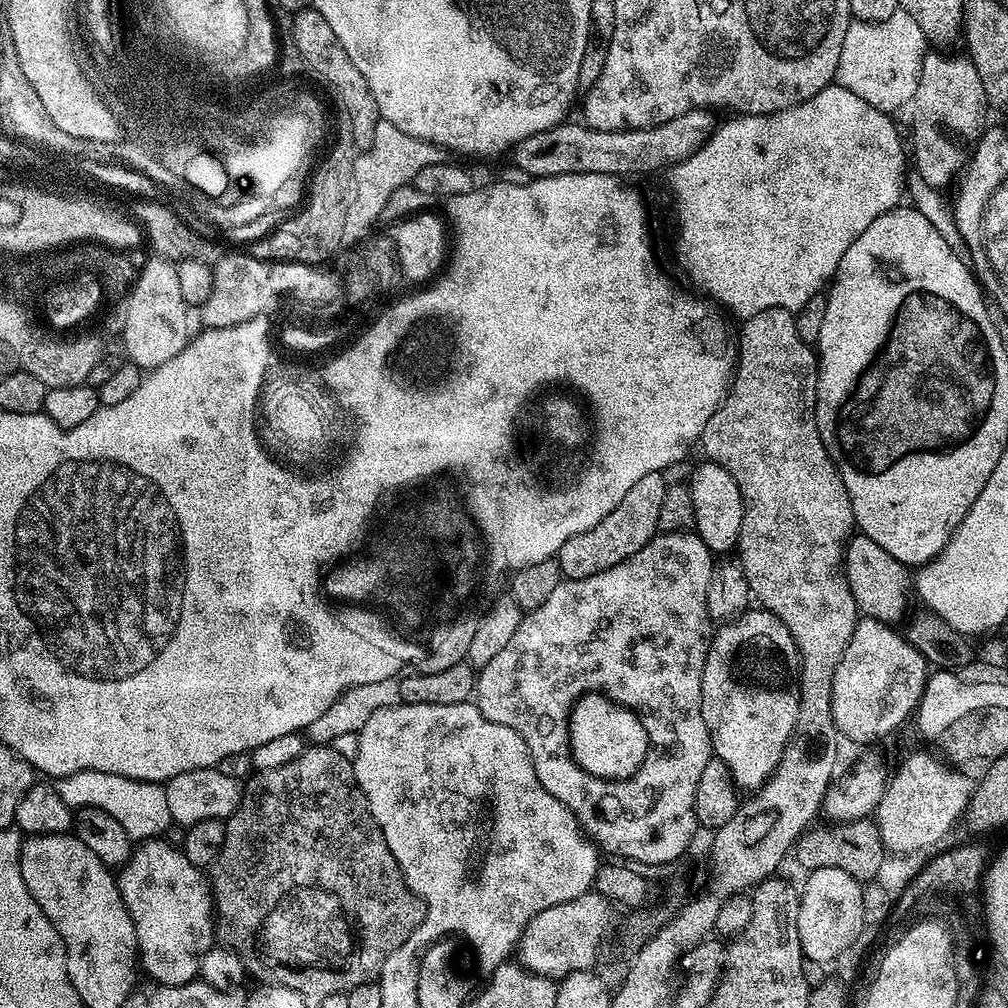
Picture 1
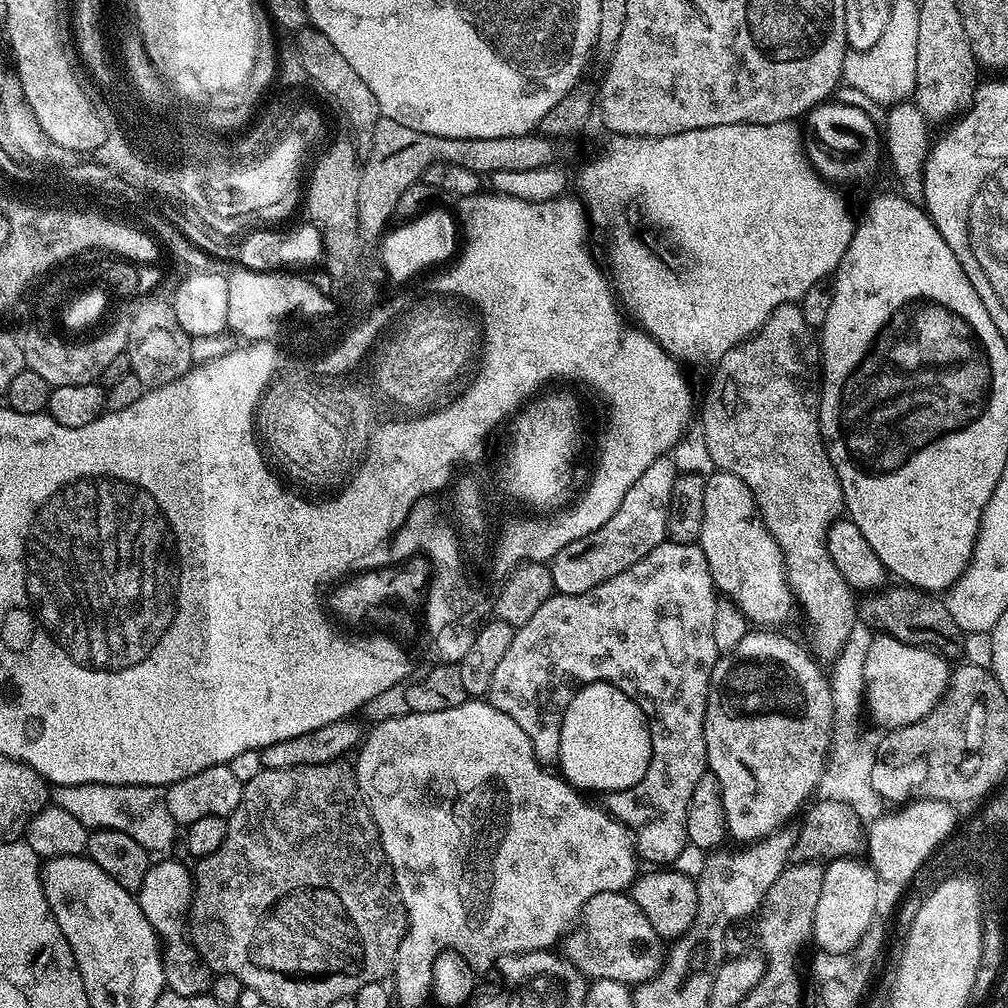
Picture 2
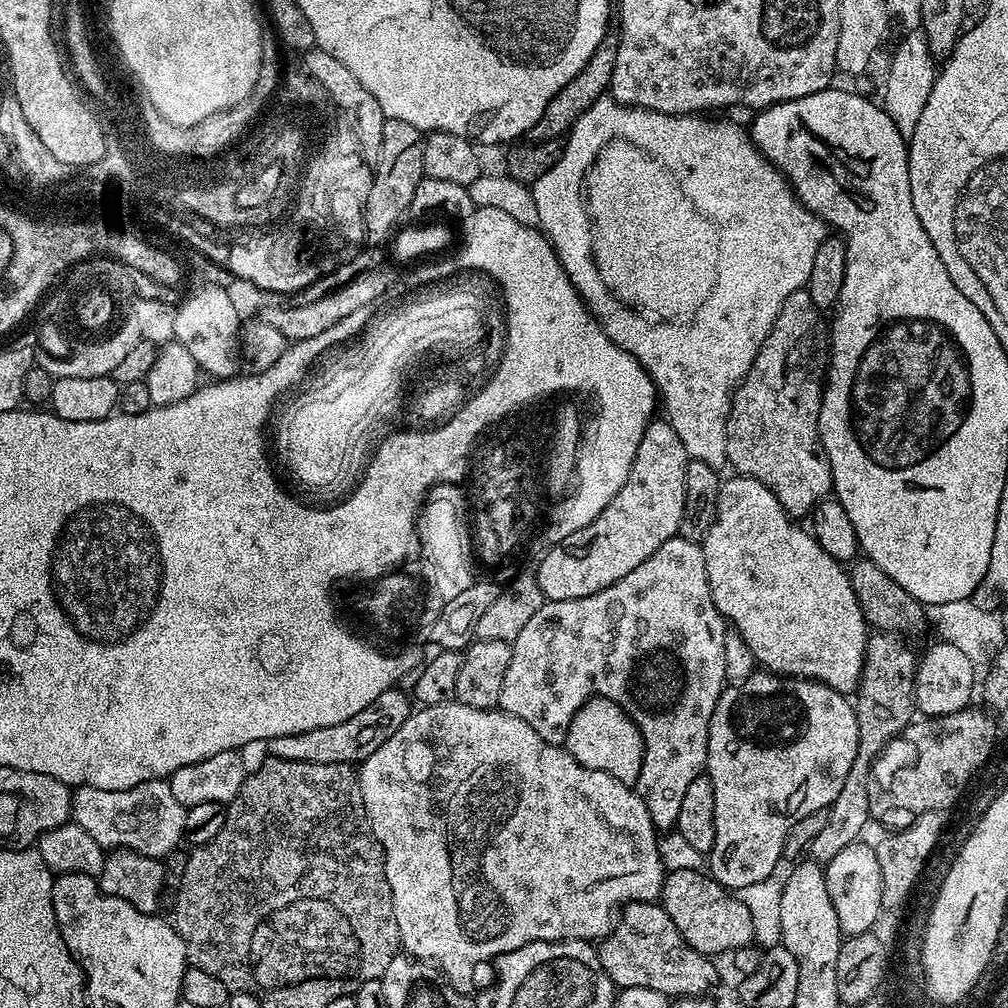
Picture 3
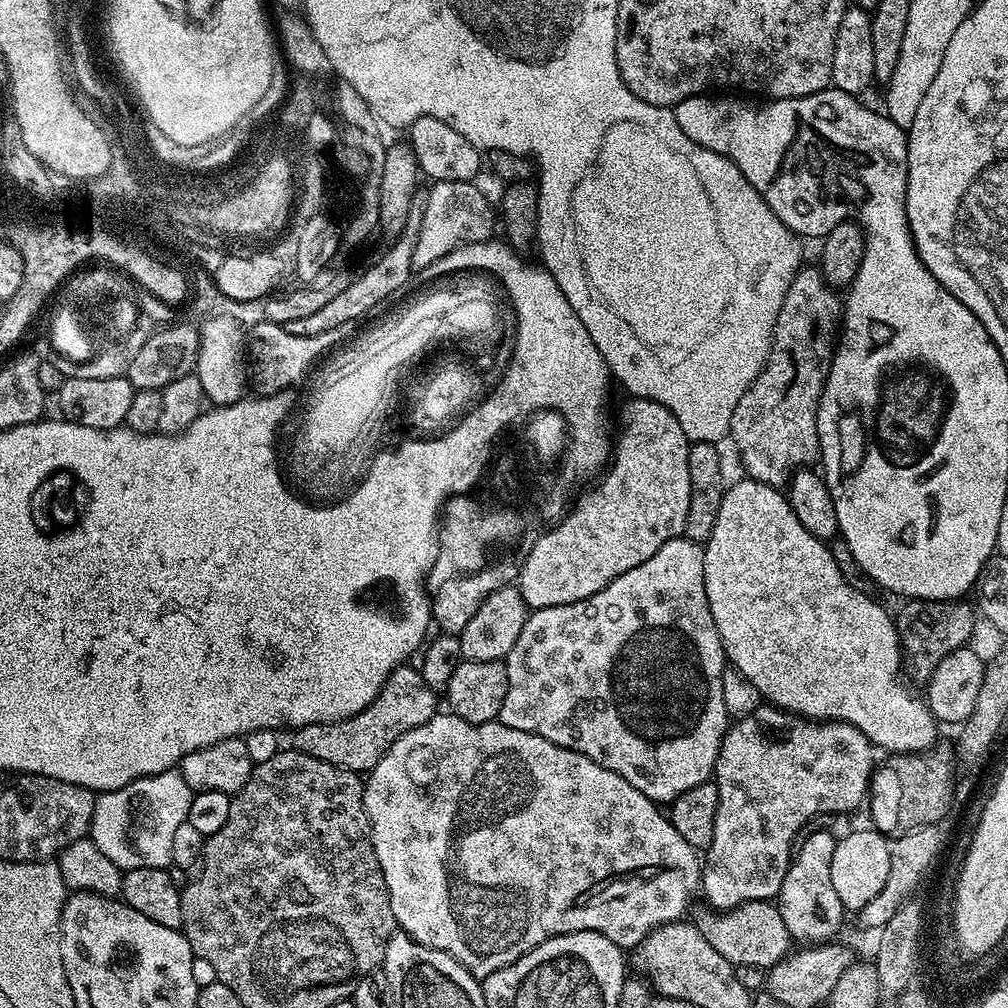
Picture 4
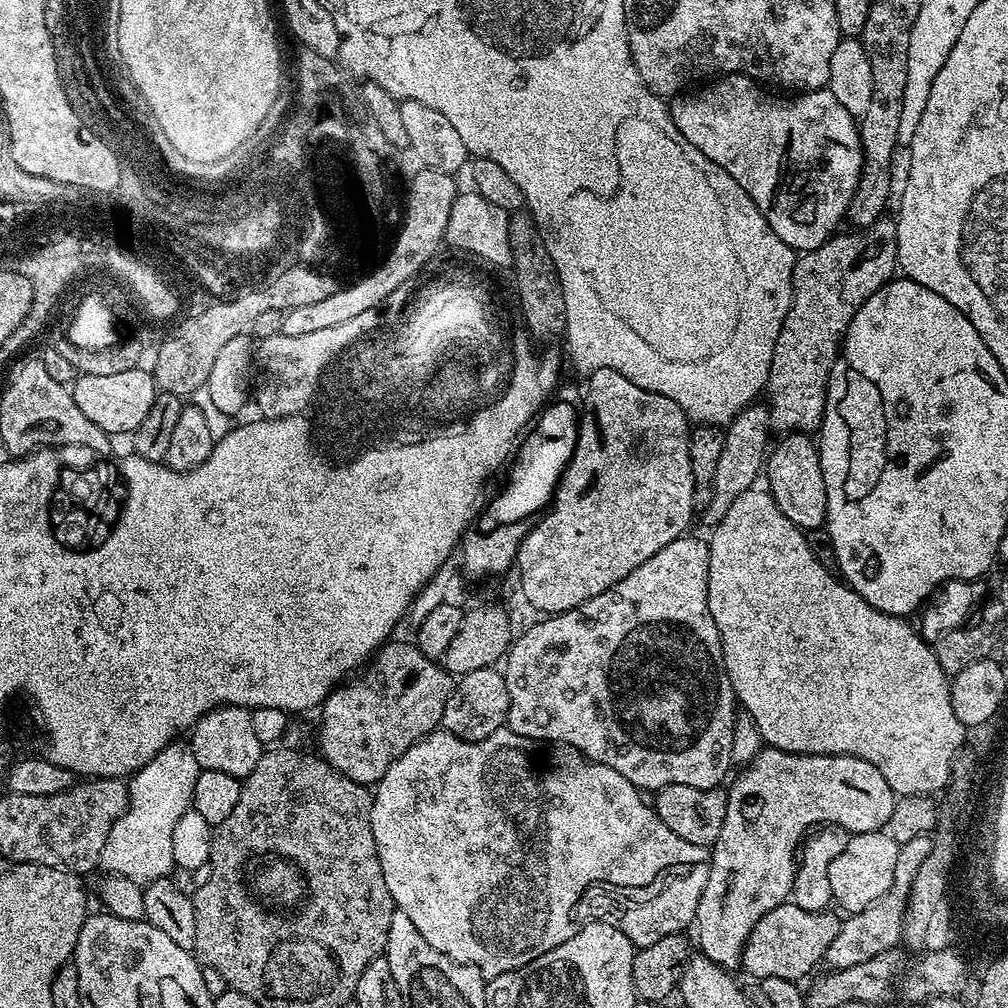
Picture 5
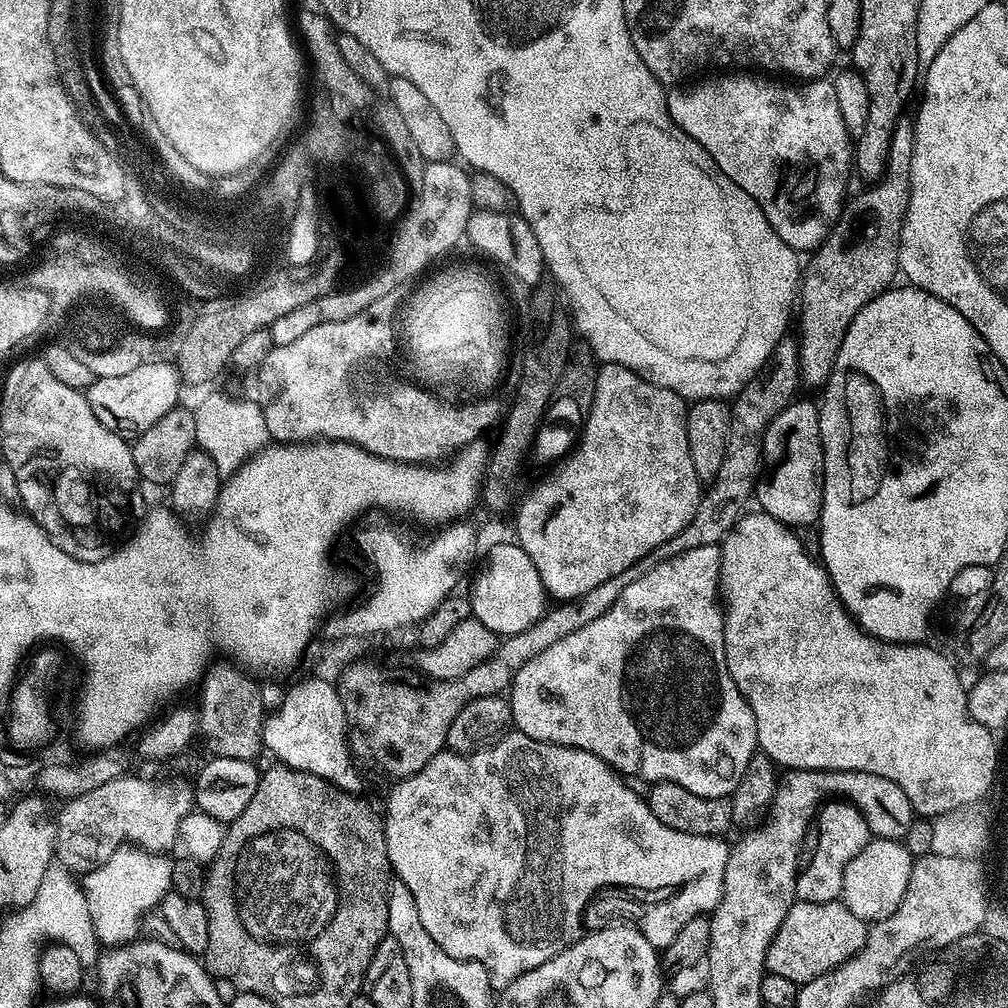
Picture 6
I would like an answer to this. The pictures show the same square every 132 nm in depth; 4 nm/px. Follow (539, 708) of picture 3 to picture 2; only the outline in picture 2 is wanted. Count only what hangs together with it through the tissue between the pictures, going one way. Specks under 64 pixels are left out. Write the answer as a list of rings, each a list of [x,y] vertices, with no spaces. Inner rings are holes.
[[[665,542],[658,545],[642,562],[634,562],[630,570],[622,574],[614,574],[610,582],[602,582],[602,586],[594,586],[594,590],[586,590],[586,594],[566,594],[561,596],[553,594],[542,606],[538,606],[538,611],[534,613],[534,618],[530,622],[523,624],[516,629],[514,638],[510,642],[510,650],[506,650],[506,655],[502,658],[502,663],[494,670],[494,678],[490,682],[486,700],[493,708],[502,710],[502,714],[510,714],[518,726],[522,726],[526,738],[534,746],[537,759],[542,762],[555,761],[559,754],[559,738],[562,731],[563,714],[570,705],[570,700],[574,698],[577,689],[585,684],[598,683],[604,680],[612,683],[618,690],[624,691],[630,699],[643,710],[648,718],[649,733],[652,735],[652,757],[650,758],[649,769],[646,770],[645,777],[637,785],[630,786],[621,792],[611,793],[607,797],[606,806],[617,819],[623,821],[630,829],[635,842],[636,850],[641,861],[649,860],[652,866],[668,866],[671,860],[676,860],[683,854],[684,848],[688,844],[686,834],[686,806],[690,802],[690,794],[694,794],[694,785],[698,783],[698,778],[709,771],[708,755],[706,754],[706,738],[704,737],[704,719],[706,718],[706,706],[708,705],[708,685],[712,682],[712,671],[716,669],[718,653],[714,644],[714,620],[715,610],[718,603],[718,589],[712,575],[710,566],[706,562],[706,554],[701,550],[699,543],[694,544],[674,544]]]

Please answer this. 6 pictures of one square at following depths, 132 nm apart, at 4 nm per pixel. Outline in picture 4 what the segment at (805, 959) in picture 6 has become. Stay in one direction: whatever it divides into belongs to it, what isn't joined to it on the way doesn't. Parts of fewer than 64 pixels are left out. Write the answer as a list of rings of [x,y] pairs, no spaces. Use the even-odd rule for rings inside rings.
[[[755,900],[749,904],[739,904],[737,908],[707,911],[694,917],[696,929],[733,966],[745,964],[767,970],[784,959],[793,947],[792,936],[788,933],[786,922],[782,922],[782,914],[775,903]]]

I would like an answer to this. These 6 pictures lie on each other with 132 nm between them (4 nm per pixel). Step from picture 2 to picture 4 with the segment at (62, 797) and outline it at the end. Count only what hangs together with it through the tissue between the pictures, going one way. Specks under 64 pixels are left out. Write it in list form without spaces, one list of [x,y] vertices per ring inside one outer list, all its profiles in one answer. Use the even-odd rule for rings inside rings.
[[[178,770],[143,776],[113,792],[97,795],[90,839],[121,870],[168,868],[173,863],[176,835],[187,821],[193,798],[190,785]]]

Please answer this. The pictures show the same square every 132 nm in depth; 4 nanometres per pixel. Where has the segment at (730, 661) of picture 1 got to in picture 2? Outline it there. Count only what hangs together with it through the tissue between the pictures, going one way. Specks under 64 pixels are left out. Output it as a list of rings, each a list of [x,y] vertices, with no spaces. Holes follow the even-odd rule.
[[[749,630],[738,642],[735,652],[731,653],[732,668],[728,668],[727,659],[717,659],[716,669],[712,671],[712,682],[708,685],[708,705],[704,719],[704,737],[706,738],[706,754],[709,769],[718,778],[718,786],[722,790],[722,806],[726,810],[726,826],[731,839],[757,842],[764,837],[785,827],[796,811],[799,813],[813,799],[828,764],[829,752],[832,751],[832,732],[835,722],[834,704],[831,701],[829,677],[812,661],[812,656],[800,644],[795,644],[786,636],[778,636],[774,630]]]

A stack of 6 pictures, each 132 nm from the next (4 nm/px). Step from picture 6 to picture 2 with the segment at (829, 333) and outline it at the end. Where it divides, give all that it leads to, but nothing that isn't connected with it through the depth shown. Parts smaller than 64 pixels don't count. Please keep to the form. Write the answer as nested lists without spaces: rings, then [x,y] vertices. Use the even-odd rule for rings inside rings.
[[[788,303],[778,306],[765,320],[765,324],[750,336],[743,344],[730,349],[711,369],[712,381],[708,384],[708,394],[704,400],[704,436],[702,443],[708,447],[712,461],[715,462],[717,469],[721,472],[729,472],[742,482],[752,492],[752,497],[756,499],[756,507],[764,525],[768,528],[768,533],[778,542],[778,546],[784,554],[784,565],[788,570],[788,580],[792,585],[792,593],[795,599],[804,607],[804,612],[808,615],[808,620],[824,635],[824,640],[828,644],[840,646],[843,644],[847,635],[850,634],[851,627],[858,620],[858,596],[851,586],[838,574],[838,566],[834,566],[834,558],[830,558],[828,549],[828,531],[834,521],[841,519],[844,512],[844,495],[842,486],[838,482],[838,474],[828,457],[828,446],[824,442],[824,435],[820,433],[820,389],[822,387],[822,353],[820,351],[820,341],[817,329],[812,328],[806,322],[802,314],[799,303]]]

